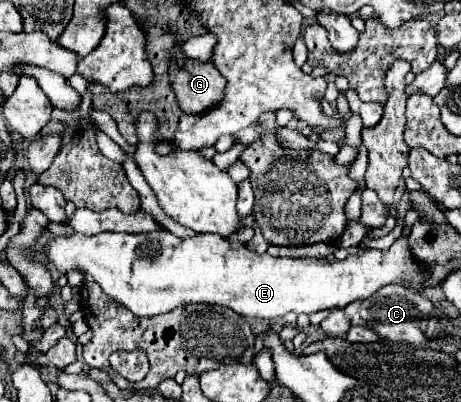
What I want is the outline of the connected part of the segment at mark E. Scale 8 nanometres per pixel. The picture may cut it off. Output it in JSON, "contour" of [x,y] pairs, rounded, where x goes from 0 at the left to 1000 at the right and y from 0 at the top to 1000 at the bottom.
{"contour":[[[219,577],[206,587],[154,582],[154,587],[119,587],[102,602],[98,652],[128,672],[132,682],[176,677],[202,687],[202,697],[219,711],[219,721],[280,766],[293,786],[345,786],[380,771],[384,761],[406,756],[458,756],[488,761],[527,791],[610,791],[623,776],[640,781],[679,781],[705,766],[748,766],[757,751],[792,746],[809,726],[818,726],[835,706],[870,706],[918,721],[918,701],[926,692],[926,672],[900,657],[883,592],[866,592],[852,602],[844,622],[792,622],[770,637],[753,637],[748,647],[688,647],[688,642],[597,642],[588,632],[553,632],[523,602],[492,602],[466,582],[432,582],[423,592],[384,592],[371,577],[323,577],[323,582],[254,582],[254,577]]]}

